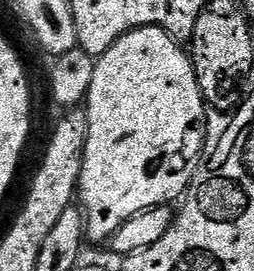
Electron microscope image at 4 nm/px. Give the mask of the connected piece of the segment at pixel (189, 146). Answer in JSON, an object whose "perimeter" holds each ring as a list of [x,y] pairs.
{"perimeter":[[[152,25],[123,35],[102,57],[96,58],[95,79],[83,108],[87,143],[83,151],[81,177],[77,181],[79,205],[85,215],[88,240],[108,242],[119,227],[150,209],[164,206],[188,190],[193,172],[205,150],[207,106],[199,91],[193,58],[167,31]]]}

